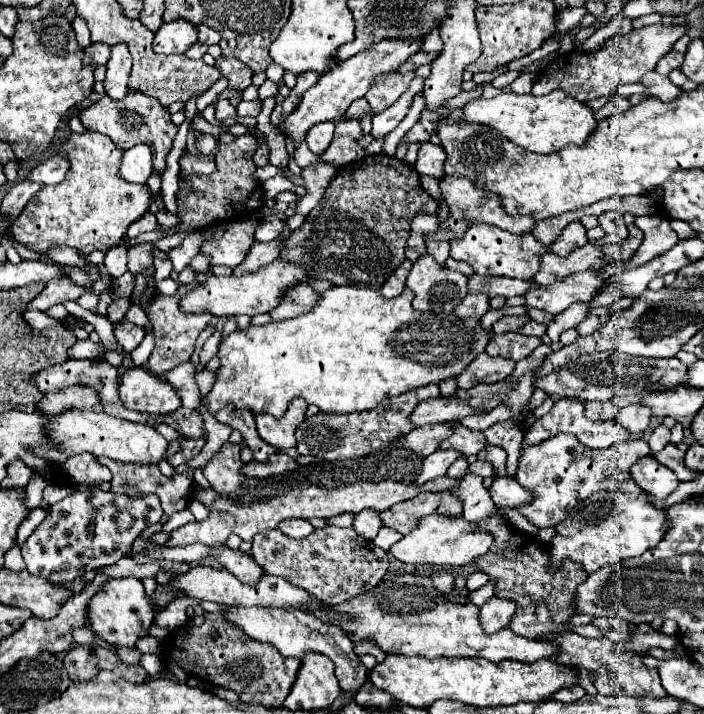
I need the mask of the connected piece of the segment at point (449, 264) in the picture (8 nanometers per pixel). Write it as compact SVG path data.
M449 257L445 263L445 266L451 270L458 270L466 277L470 277L474 271L473 268L464 261L456 261L455 259Z

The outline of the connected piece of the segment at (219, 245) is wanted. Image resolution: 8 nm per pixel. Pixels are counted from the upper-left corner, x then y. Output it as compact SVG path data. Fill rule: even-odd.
M255 219L233 221L221 239L203 241L199 253L209 257L211 265L237 267L243 261L249 247L255 243L255 237L253 237L255 227L257 227Z

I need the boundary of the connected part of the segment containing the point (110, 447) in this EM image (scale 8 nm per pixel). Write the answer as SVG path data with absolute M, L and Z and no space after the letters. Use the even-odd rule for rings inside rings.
M71 411L63 417L47 417L49 419L49 437L55 443L61 443L61 451L55 449L39 449L43 457L51 457L51 461L63 461L71 453L89 451L95 457L109 457L121 463L137 463L137 465L157 465L159 461L167 459L169 443L163 435L149 425L137 425L125 419L111 417L107 413L95 411Z

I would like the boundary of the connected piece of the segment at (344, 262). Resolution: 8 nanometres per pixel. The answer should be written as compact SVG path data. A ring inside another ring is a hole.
M383 153L363 157L337 171L305 223L285 239L279 257L301 265L309 277L379 291L405 261L411 221L419 213L435 213L437 207L409 163Z

